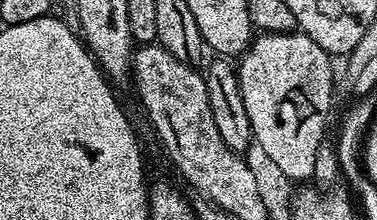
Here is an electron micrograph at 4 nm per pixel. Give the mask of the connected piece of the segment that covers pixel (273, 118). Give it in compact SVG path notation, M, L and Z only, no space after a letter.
M299 30L294 32L265 32L257 35L239 57L238 75L242 105L250 118L252 137L273 159L282 173L291 178L311 177L318 146L325 143L324 127L332 112L332 64L329 56L314 38Z

